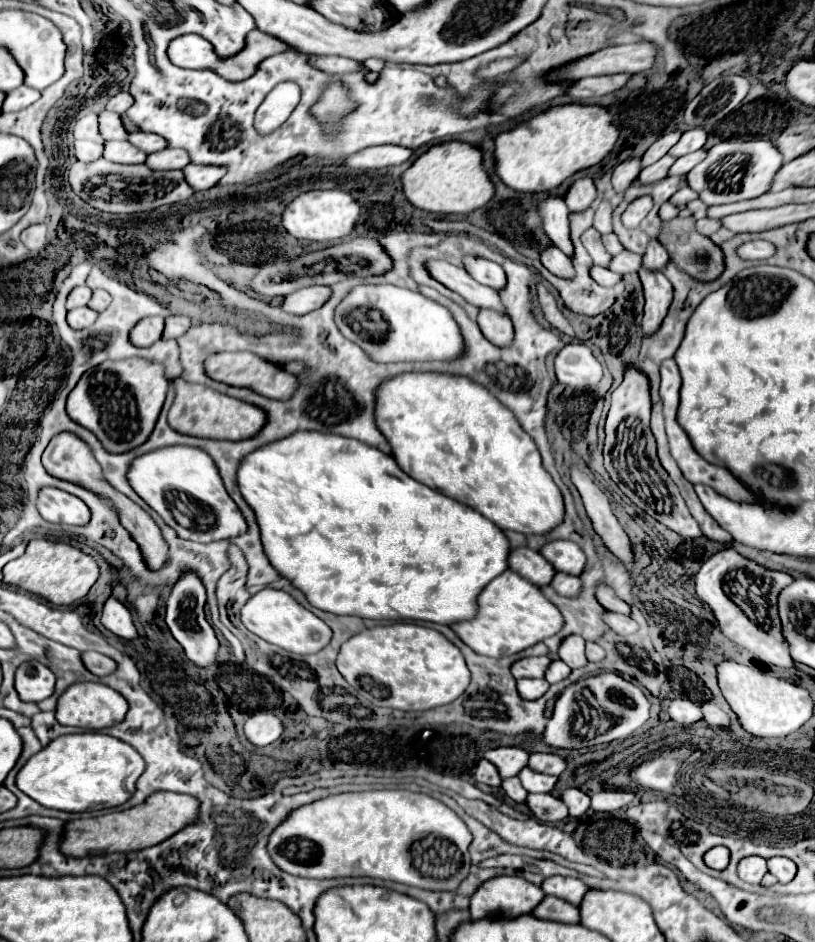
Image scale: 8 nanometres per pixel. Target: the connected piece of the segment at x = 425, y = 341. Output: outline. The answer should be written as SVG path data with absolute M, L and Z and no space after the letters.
M358 285L336 309L336 325L376 363L418 363L418 361L458 361L466 353L466 341L452 313L422 293L396 285Z

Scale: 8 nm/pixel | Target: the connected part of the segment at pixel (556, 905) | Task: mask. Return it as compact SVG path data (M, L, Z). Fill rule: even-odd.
M546 897L534 911L534 917L544 919L544 921L556 921L556 923L566 923L566 925L576 925L580 923L580 909L554 897Z

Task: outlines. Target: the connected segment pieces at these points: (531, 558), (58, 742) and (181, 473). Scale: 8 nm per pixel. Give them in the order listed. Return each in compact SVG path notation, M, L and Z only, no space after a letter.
M520 547L520 549L512 549L510 553L510 569L516 571L520 577L528 579L530 583L538 585L538 587L546 587L552 583L556 569L542 559L540 553L528 549L528 547Z
M74 733L54 739L20 769L16 785L42 807L58 811L110 809L126 803L136 791L136 781L144 773L142 755L128 743L104 733Z
M174 445L150 451L134 459L128 471L128 479L134 491L156 513L160 513L160 517L172 529L176 529L182 539L196 543L214 543L228 541L248 531L244 513L228 495L216 461L210 459L204 449L190 445Z

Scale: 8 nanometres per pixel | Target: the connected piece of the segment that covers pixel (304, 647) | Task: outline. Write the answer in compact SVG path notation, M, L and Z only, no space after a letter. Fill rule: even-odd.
M270 587L258 591L246 601L246 605L242 607L242 623L246 625L248 631L262 637L264 641L278 645L280 649L296 653L296 655L318 653L332 639L332 631L322 619L318 619L312 611L302 607L292 595L278 589L270 589Z

